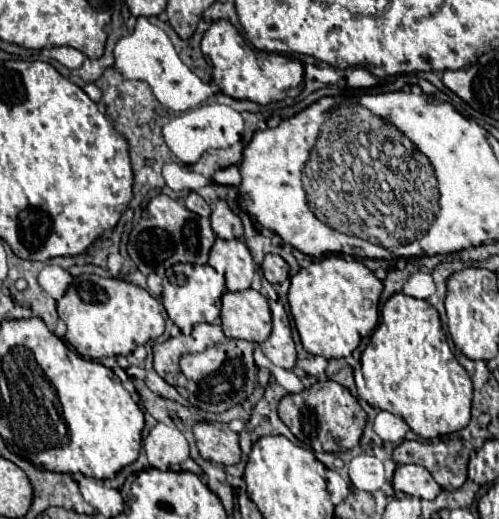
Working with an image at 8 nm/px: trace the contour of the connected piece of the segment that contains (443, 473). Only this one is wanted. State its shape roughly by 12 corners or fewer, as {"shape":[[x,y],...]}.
{"shape":[[463,440],[401,442],[397,464],[421,464],[443,490],[467,480]]}

